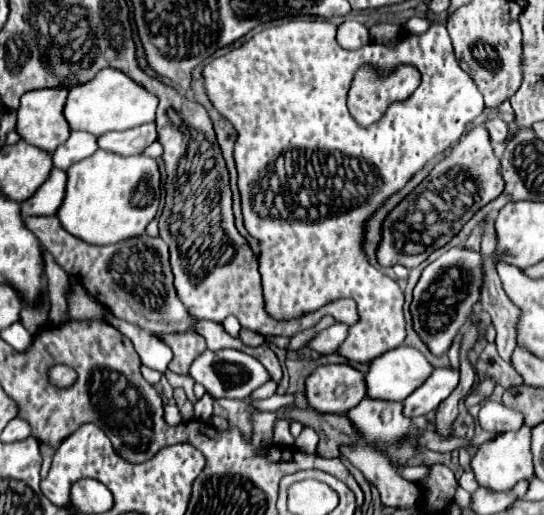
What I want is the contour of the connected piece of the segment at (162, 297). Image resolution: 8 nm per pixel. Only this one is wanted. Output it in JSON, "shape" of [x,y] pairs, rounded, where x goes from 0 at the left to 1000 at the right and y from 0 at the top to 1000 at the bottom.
{"shape":[[[61,419],[61,423],[46,423],[46,435],[72,462],[79,482],[101,497],[105,513],[123,532],[138,536],[171,579],[178,579],[186,590],[204,598],[204,606],[219,614],[222,621],[256,629],[263,641],[278,649],[325,649],[325,645],[358,637],[358,645],[381,660],[384,680],[432,676],[432,680],[454,683],[469,691],[498,722],[498,734],[506,742],[517,738],[513,699],[491,668],[480,668],[476,676],[458,676],[439,656],[421,652],[410,629],[369,621],[344,606],[344,598],[336,594],[336,586],[329,583],[322,567],[322,555],[314,555],[318,532],[311,517],[311,485],[296,462],[278,462],[263,454],[263,458],[248,458],[204,478],[171,478],[131,458],[108,435],[105,419]]]}

